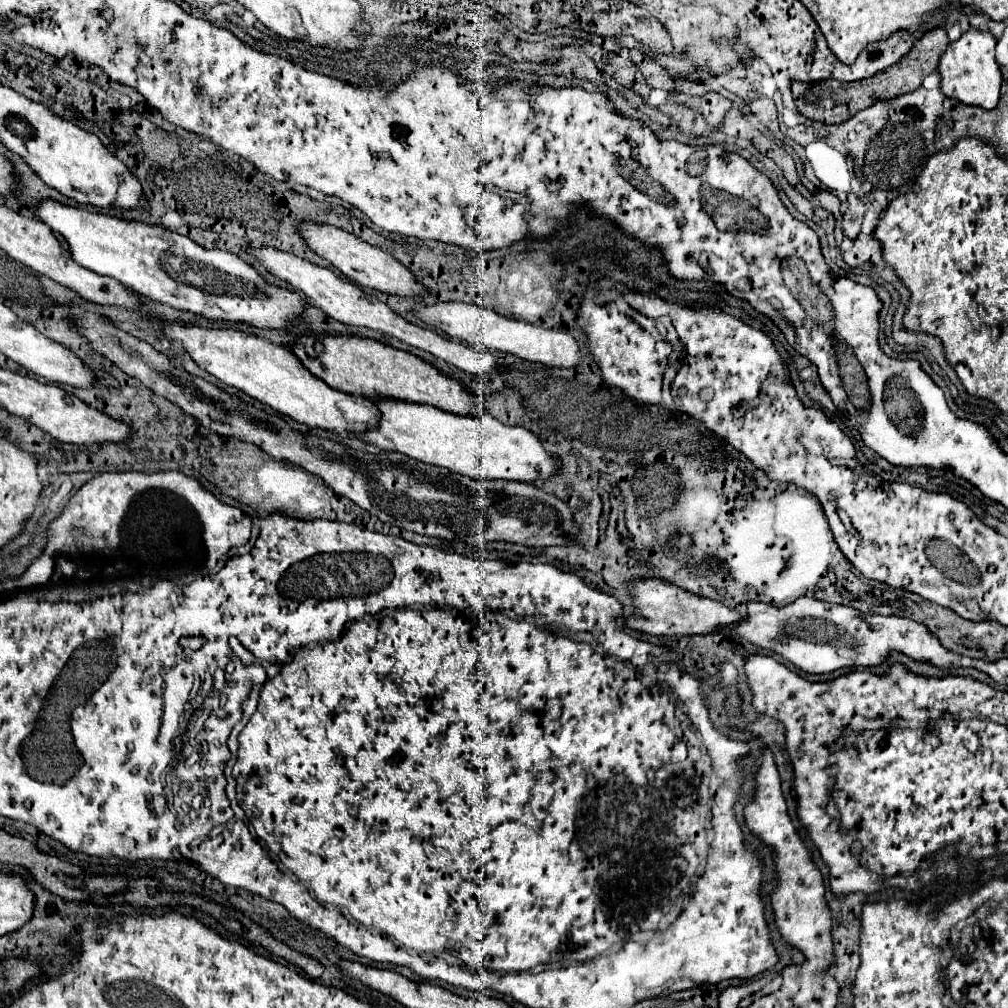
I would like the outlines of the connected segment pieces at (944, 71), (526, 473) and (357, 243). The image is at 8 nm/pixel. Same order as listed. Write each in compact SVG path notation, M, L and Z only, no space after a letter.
M969 29L957 41L949 43L937 67L941 75L941 91L965 105L979 105L983 109L997 107L1003 77L1001 67L995 61L995 43L995 37L989 31L981 29Z
M375 399L373 405L381 417L375 429L353 437L373 443L383 451L397 451L411 459L445 467L453 473L475 479L507 479L507 481L545 481L559 463L545 453L539 439L523 429L509 427L491 415L453 415L433 405L419 405L399 399Z
M301 221L295 227L297 227L301 239L305 241L305 245L313 253L327 259L335 269L339 269L353 283L357 283L361 287L369 287L369 289L379 289L379 291L385 291L385 293L397 293L397 295L403 295L403 297L425 293L425 287L419 285L413 279L411 271L407 267L403 267L397 259L393 259L389 253L381 251L379 247L373 247L373 245L365 243L363 239L357 239L355 235L349 235L343 229L333 227L333 225L325 225L325 223Z

